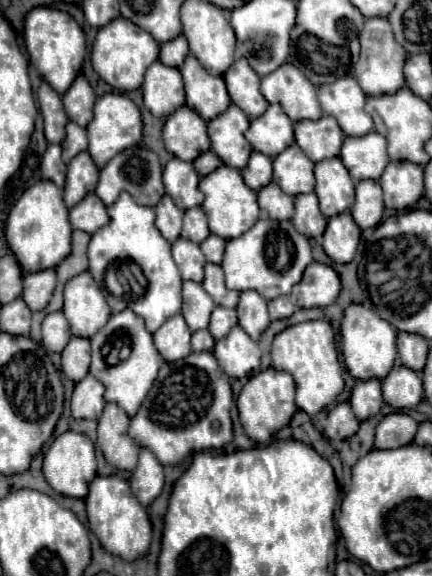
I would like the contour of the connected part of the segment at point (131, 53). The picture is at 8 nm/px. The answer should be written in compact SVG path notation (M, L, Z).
M117 17L109 27L101 27L97 33L97 39L91 49L91 63L93 69L99 73L99 77L109 83L113 89L119 91L135 91L143 85L143 75L151 63L159 59L159 43L147 33L141 31L135 23L129 23L129 19Z

